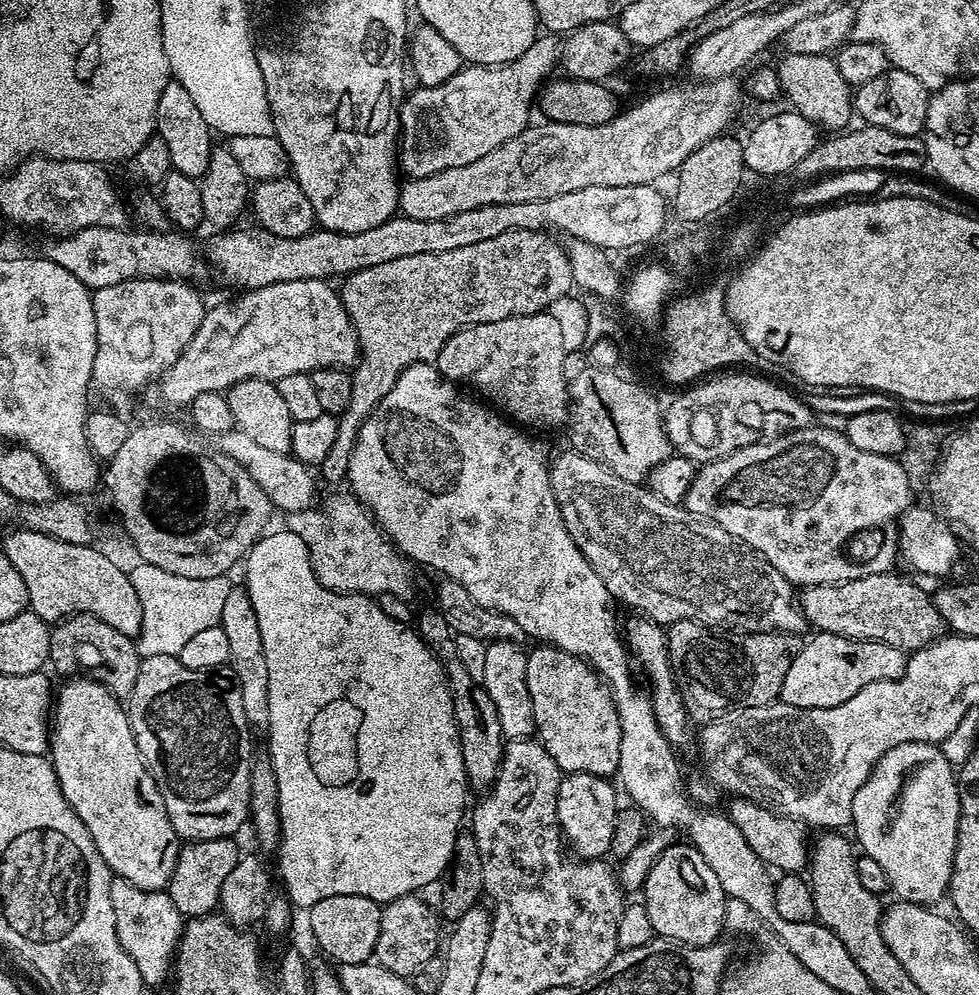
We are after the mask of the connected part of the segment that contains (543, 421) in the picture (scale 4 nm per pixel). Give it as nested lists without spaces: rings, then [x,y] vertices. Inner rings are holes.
[[[545,310],[529,316],[511,316],[502,322],[471,324],[469,328],[458,330],[446,346],[442,346],[434,363],[449,380],[461,385],[473,384],[481,392],[479,395],[495,405],[505,417],[516,408],[512,420],[520,416],[515,423],[532,429],[560,424],[563,420],[565,423],[568,387],[560,375],[564,370],[565,355],[561,327]],[[516,368],[532,368],[532,376],[524,380],[524,388],[516,388]]]

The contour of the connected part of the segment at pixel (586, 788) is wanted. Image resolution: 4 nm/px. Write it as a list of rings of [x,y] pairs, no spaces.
[[[569,772],[561,779],[558,786],[558,822],[567,847],[580,859],[598,860],[611,853],[618,811],[616,792],[618,796],[617,785],[603,776]]]

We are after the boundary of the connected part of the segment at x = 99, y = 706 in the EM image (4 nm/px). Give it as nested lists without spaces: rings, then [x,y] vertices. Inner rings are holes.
[[[68,678],[61,684],[64,685],[61,688],[59,685],[58,691],[55,693],[54,711],[50,716],[50,759],[58,782],[62,786],[62,794],[66,798],[66,802],[70,802],[74,814],[78,814],[78,818],[82,818],[82,822],[86,826],[86,830],[90,834],[98,854],[102,854],[102,858],[106,862],[108,869],[112,871],[113,877],[130,882],[142,890],[158,892],[167,889],[170,878],[174,874],[174,866],[182,847],[182,841],[177,836],[174,826],[166,814],[166,802],[162,802],[162,794],[158,790],[158,786],[154,782],[154,778],[150,774],[142,754],[134,742],[134,730],[128,721],[127,711],[122,707],[121,701],[117,696],[105,684],[100,684],[97,680],[91,678]]]

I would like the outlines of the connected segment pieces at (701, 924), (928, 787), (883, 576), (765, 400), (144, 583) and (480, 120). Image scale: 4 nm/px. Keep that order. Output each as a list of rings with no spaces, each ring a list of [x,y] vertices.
[[[687,842],[669,843],[654,862],[650,874],[644,880],[642,903],[650,914],[650,926],[657,937],[675,940],[697,948],[715,944],[725,931],[722,882],[714,870],[706,866],[706,858]]]
[[[906,742],[894,746],[894,750],[876,763],[875,770],[860,787],[852,803],[851,827],[856,828],[854,840],[859,851],[880,863],[889,889],[893,893],[896,891],[900,900],[908,900],[912,904],[936,906],[943,896],[945,899],[952,877],[959,821],[958,776],[935,744]]]
[[[888,570],[862,574],[856,580],[842,584],[823,584],[805,588],[799,593],[800,611],[816,632],[838,634],[851,640],[873,640],[904,649],[911,654],[937,639],[942,632],[940,612],[936,601],[916,584],[891,576]]]
[[[724,372],[703,382],[693,383],[681,391],[684,393],[669,408],[663,409],[664,429],[679,455],[703,466],[742,446],[750,446],[773,436],[783,436],[785,432],[806,428],[813,423],[813,409],[808,409],[794,393],[747,372]]]
[[[136,562],[136,565],[130,568],[130,575],[134,590],[138,590],[138,602],[142,602],[142,626],[136,640],[136,648],[141,657],[157,656],[158,654],[179,657],[182,646],[186,646],[186,641],[192,635],[219,625],[222,618],[222,606],[226,603],[226,598],[230,595],[230,590],[234,586],[233,581],[228,576],[182,578],[179,574],[169,574],[167,570],[143,562]]]
[[[540,34],[530,46],[530,50],[526,50],[526,54],[522,54],[522,58],[514,62],[464,66],[458,74],[454,74],[454,78],[442,82],[442,86],[413,87],[413,92],[411,89],[403,97],[400,106],[398,132],[402,137],[402,147],[398,152],[398,164],[403,175],[417,180],[430,174],[438,174],[442,170],[478,162],[482,154],[490,154],[490,150],[502,146],[502,142],[514,138],[514,134],[529,127],[528,111],[534,108],[534,101],[542,85],[553,75],[552,67],[557,67],[561,47],[561,41],[555,35]]]

